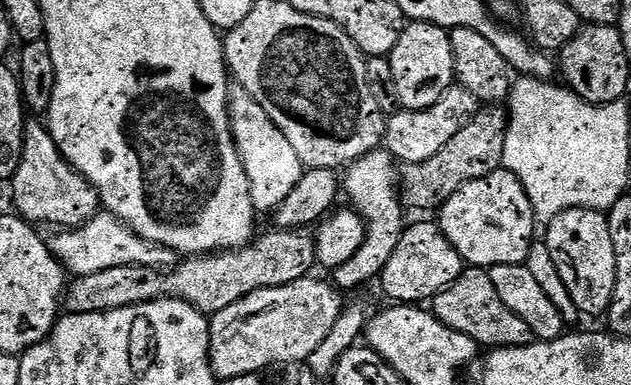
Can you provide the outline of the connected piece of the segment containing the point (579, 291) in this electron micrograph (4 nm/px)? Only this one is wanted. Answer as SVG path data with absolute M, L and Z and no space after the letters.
M573 208L550 220L544 230L543 241L547 248L551 248L551 257L555 259L555 265L559 268L559 276L563 276L563 284L567 284L567 292L571 292L571 300L575 300L578 311L582 315L608 315L615 292L615 244L611 240L608 217L599 210Z

